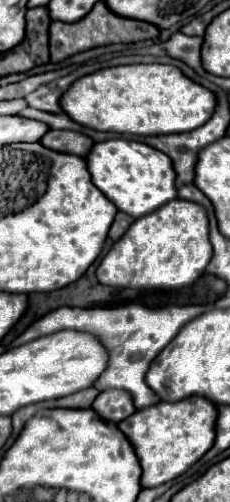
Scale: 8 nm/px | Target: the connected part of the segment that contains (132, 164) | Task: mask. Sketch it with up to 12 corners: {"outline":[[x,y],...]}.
{"outline":[[139,141],[95,143],[93,185],[131,217],[177,197],[173,163]]}

